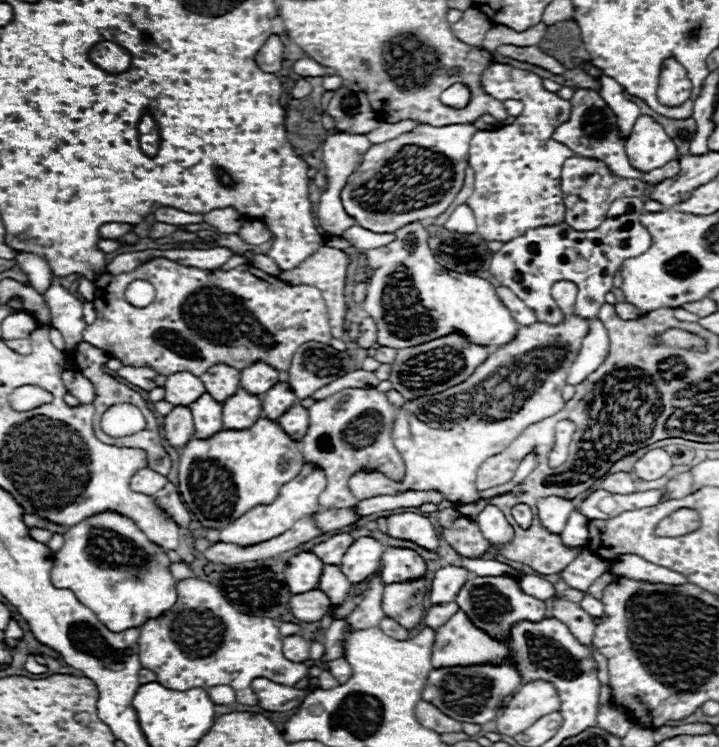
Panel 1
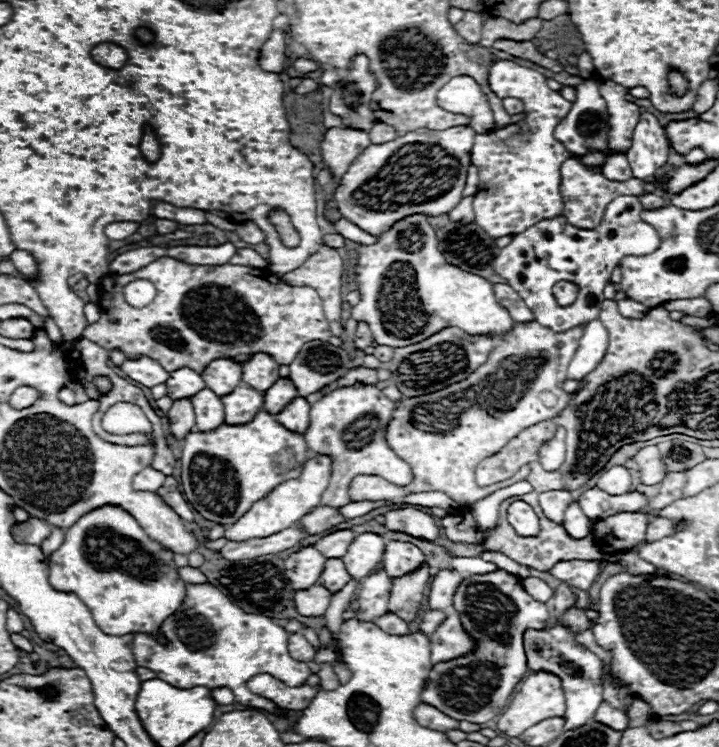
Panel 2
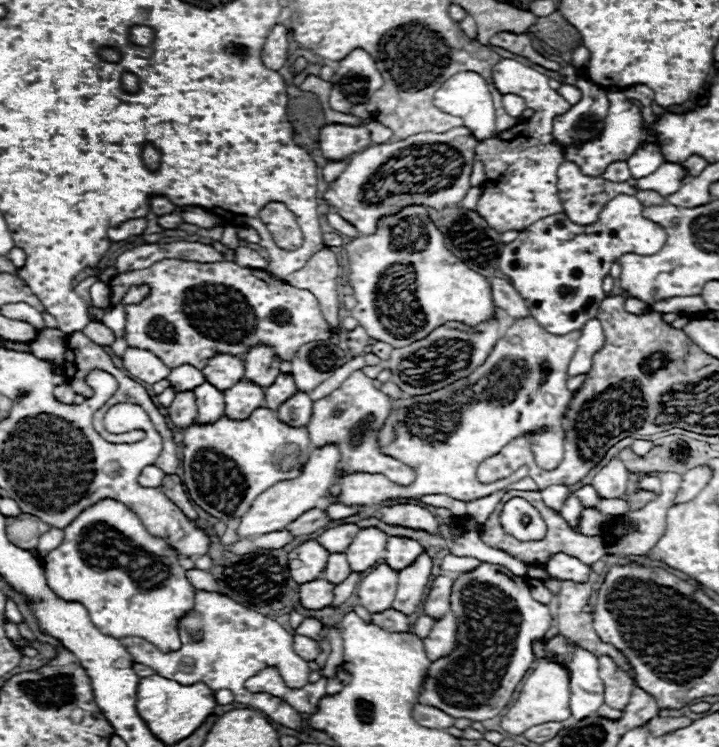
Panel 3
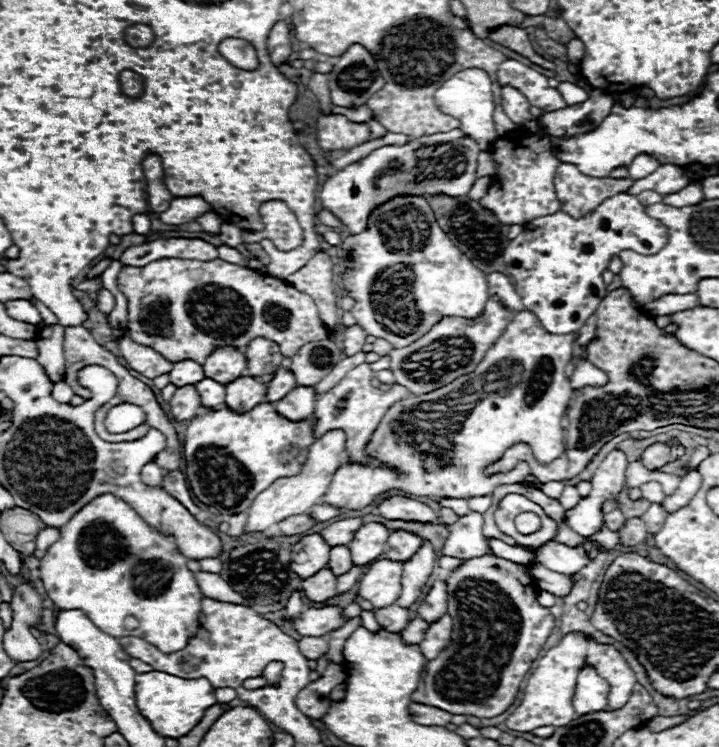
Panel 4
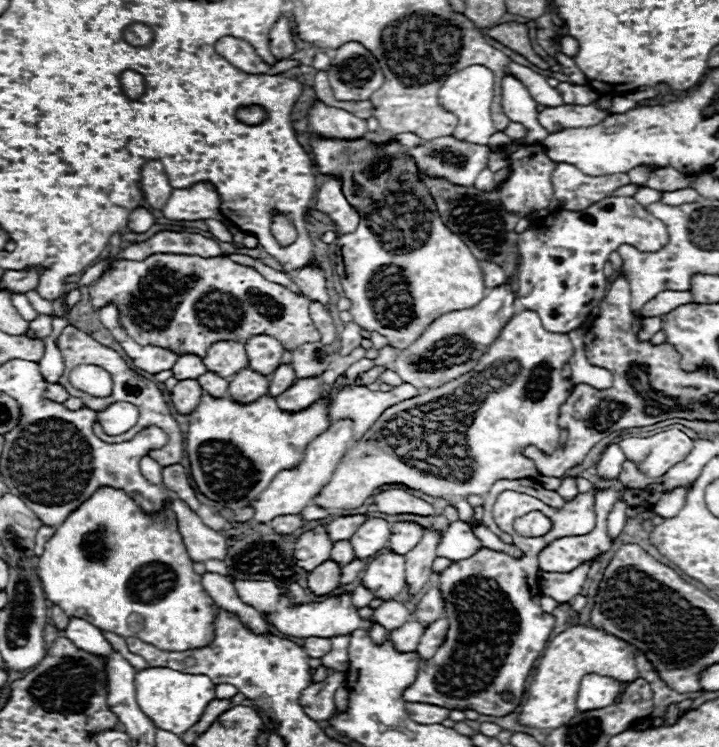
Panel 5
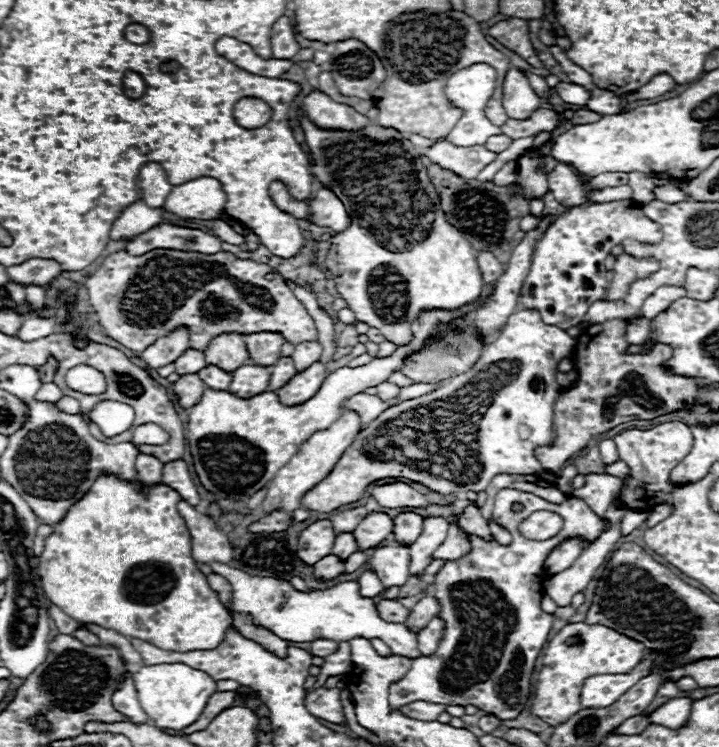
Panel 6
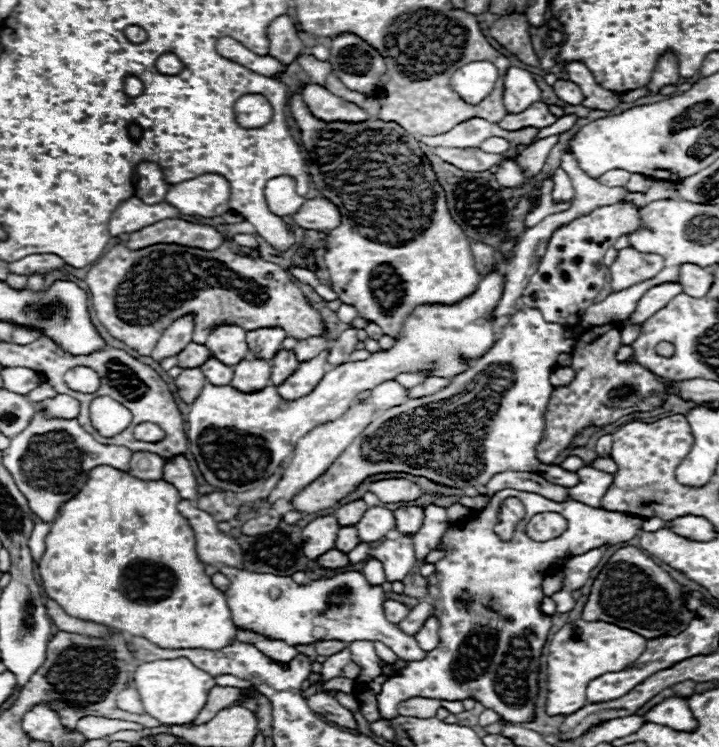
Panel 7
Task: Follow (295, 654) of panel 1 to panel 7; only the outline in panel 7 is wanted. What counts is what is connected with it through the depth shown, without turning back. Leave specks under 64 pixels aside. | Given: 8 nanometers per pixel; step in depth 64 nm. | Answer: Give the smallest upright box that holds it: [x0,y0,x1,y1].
[314,640,348,656]

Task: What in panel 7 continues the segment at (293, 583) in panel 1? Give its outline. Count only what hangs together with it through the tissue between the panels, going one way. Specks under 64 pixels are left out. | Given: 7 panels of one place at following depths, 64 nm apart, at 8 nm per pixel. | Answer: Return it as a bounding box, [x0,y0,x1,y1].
[302,514,340,560]

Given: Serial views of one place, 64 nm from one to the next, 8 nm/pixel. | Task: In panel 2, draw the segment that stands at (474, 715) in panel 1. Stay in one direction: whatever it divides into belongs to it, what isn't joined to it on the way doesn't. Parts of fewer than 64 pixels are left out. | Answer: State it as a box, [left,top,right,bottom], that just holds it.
[420,572,548,724]

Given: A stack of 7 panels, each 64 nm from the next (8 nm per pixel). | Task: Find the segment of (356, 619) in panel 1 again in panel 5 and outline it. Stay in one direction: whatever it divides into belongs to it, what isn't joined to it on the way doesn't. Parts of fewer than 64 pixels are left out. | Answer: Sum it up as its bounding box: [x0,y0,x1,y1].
[364,550,406,600]

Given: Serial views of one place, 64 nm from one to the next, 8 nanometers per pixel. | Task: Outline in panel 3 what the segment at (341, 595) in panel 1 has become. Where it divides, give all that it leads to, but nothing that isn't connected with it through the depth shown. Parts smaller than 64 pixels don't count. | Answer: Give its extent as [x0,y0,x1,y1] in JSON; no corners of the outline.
[324,552,350,584]

